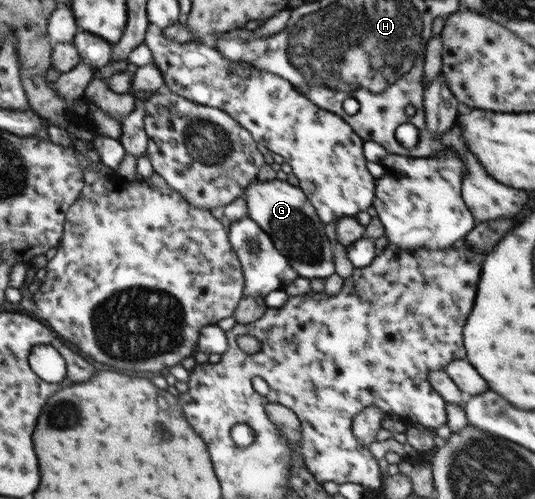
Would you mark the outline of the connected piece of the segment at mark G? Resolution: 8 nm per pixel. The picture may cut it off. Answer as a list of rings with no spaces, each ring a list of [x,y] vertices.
[[[277,178],[273,181],[256,179],[244,188],[243,199],[246,201],[247,217],[272,238],[276,249],[288,258],[300,277],[315,281],[334,275],[334,245],[327,237],[325,224],[317,217],[315,208],[298,186]]]

